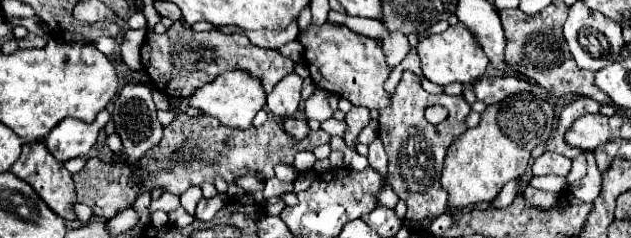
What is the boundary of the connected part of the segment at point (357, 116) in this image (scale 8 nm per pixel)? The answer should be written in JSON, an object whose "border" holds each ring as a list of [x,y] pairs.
{"border":[[[351,109],[347,115],[345,115],[345,123],[347,123],[347,131],[343,135],[345,143],[349,149],[355,149],[357,147],[357,137],[359,133],[363,131],[363,127],[369,125],[371,121],[371,111],[369,109]]]}

